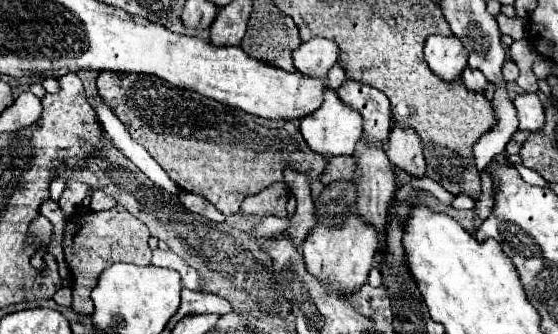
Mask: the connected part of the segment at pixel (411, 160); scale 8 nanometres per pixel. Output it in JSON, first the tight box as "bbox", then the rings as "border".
{"bbox":[386,121,426,177],"border":[[[392,121],[386,153],[396,167],[412,173],[414,177],[424,177],[426,163],[422,155],[422,141],[414,129],[402,127],[398,121]]]}

